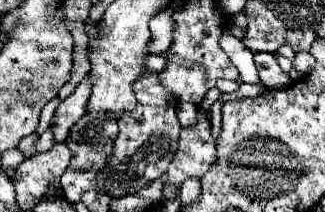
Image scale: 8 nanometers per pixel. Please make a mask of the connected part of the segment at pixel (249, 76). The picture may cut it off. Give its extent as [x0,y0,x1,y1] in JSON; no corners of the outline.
[219,25,259,83]

